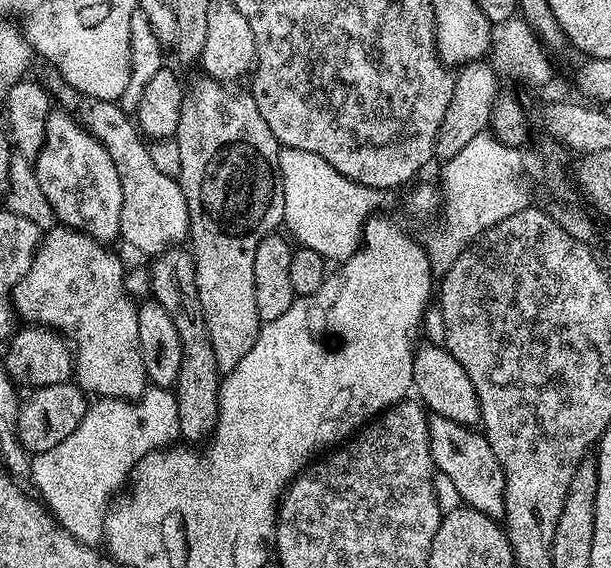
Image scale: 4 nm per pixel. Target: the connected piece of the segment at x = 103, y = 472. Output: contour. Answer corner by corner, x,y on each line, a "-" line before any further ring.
148,388
138,401
118,401
112,397
99,399
88,408
85,419
81,419
81,427
77,427
77,431
73,431
69,439
61,439
57,447
49,447
49,451
32,456
30,480
35,481
39,488
38,496
51,516
78,541
95,547
98,546
98,541
100,544
104,540
103,521
107,517
107,511
120,490
128,484
137,462
154,449
168,448
178,437
177,399
171,389

